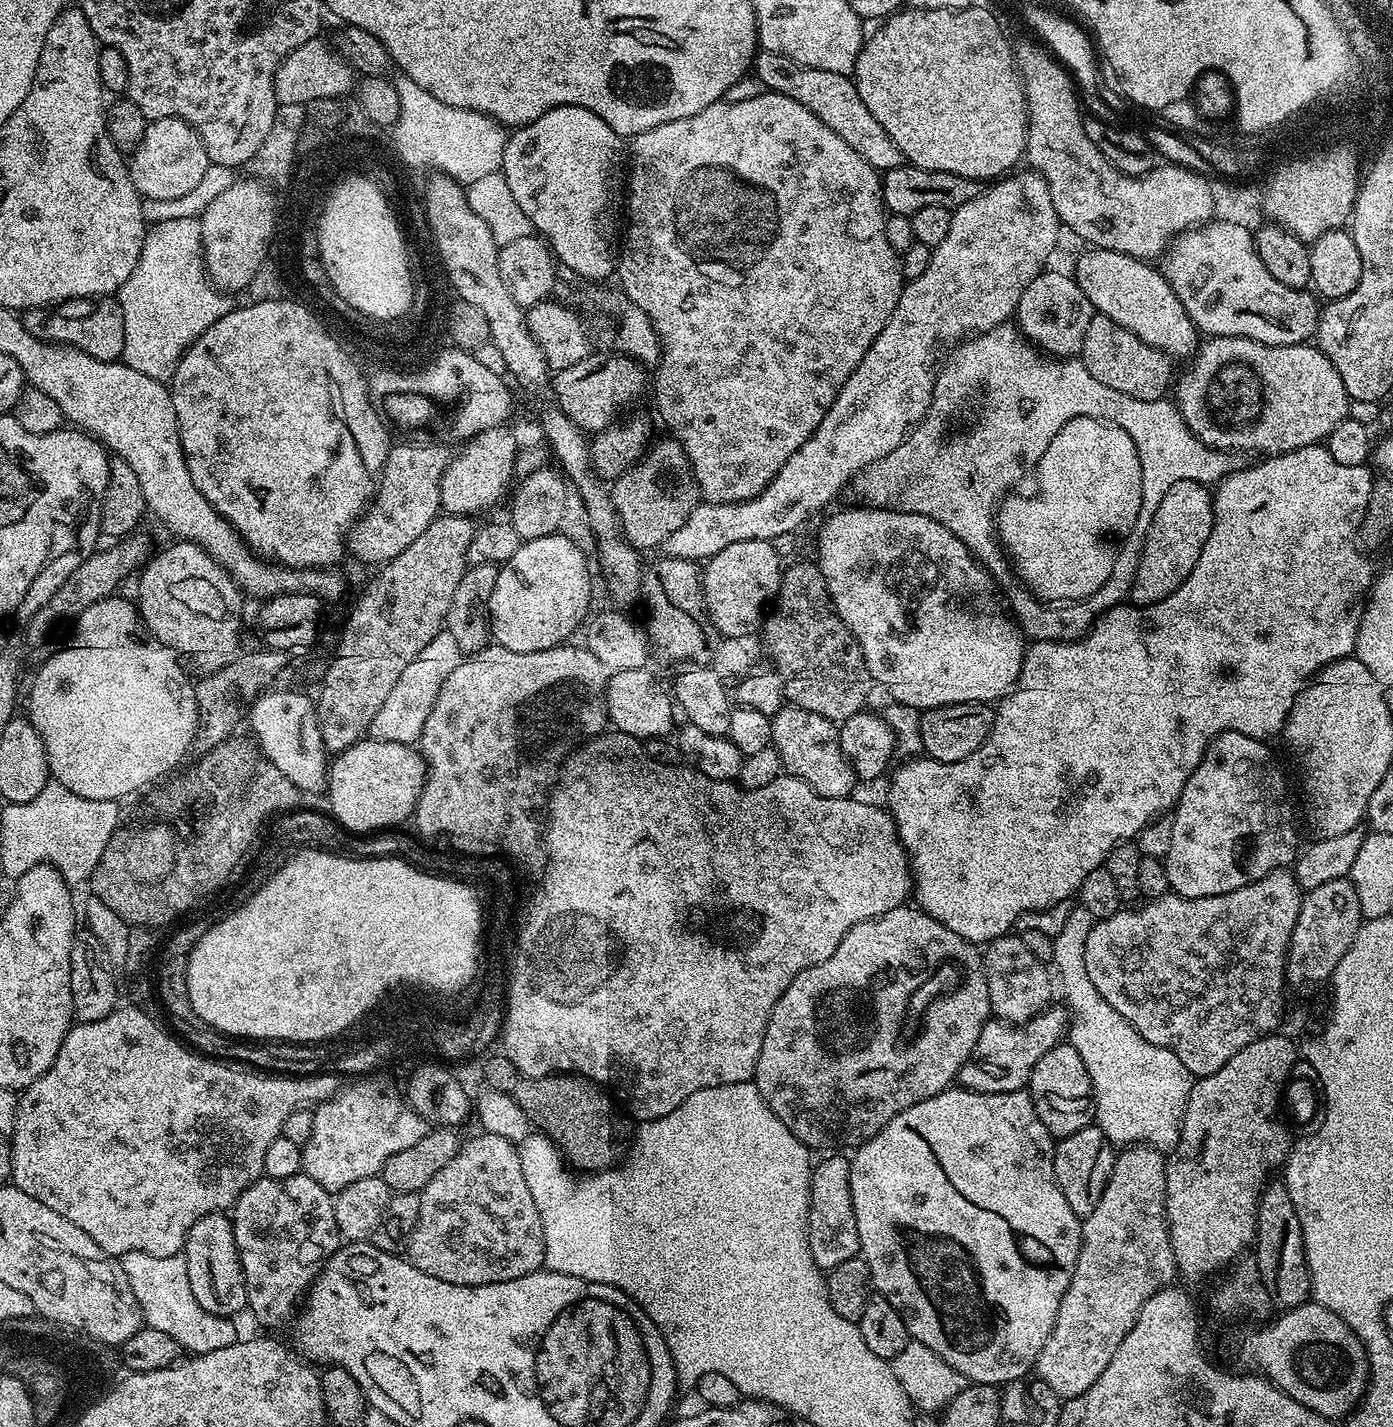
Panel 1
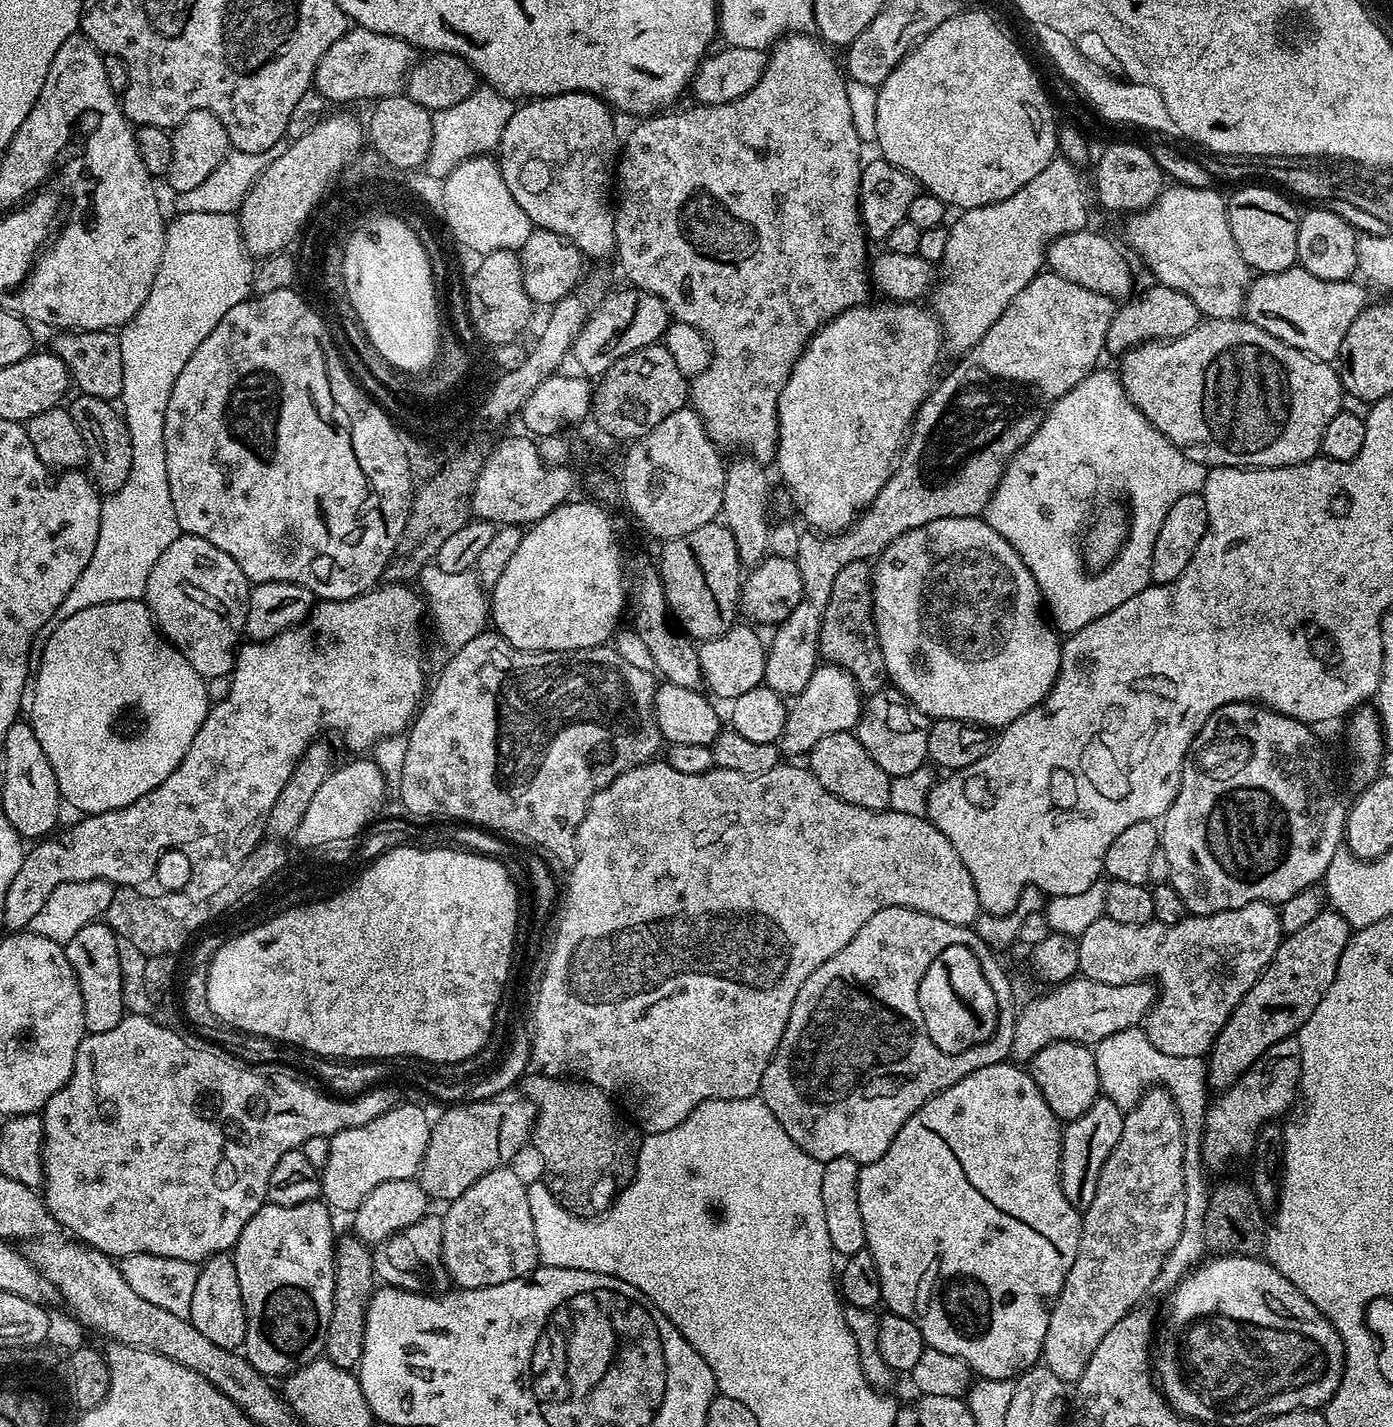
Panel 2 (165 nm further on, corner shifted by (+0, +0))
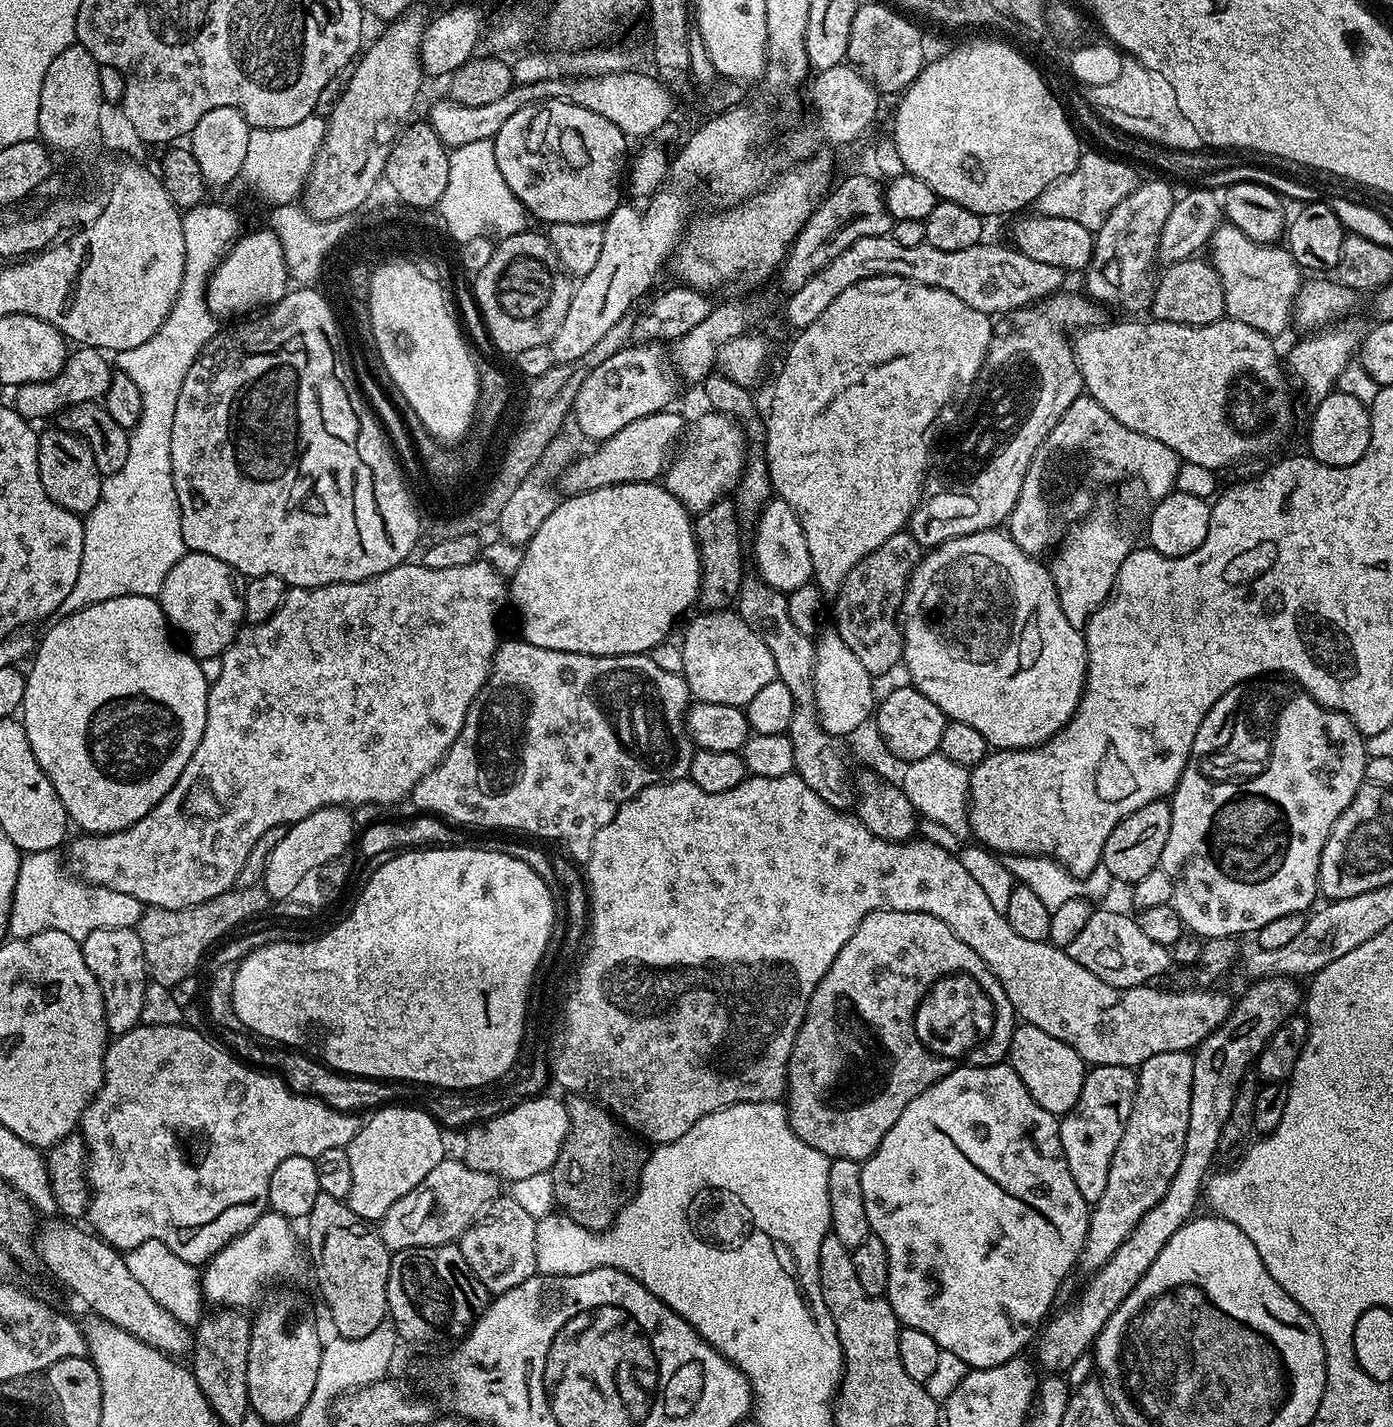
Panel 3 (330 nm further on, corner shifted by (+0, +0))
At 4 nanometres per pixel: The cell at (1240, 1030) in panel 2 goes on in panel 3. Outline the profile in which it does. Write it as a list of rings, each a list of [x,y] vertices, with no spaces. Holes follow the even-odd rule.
[[[1269,978],[1247,985],[1241,1000],[1232,1006],[1232,1013],[1194,1050],[1194,1082],[1190,1090],[1190,1123],[1186,1129],[1186,1146],[1182,1150],[1182,1162],[1167,1187],[1166,1194],[1139,1220],[1126,1242],[1111,1256],[1110,1262],[1097,1269],[1085,1284],[1076,1304],[1051,1315],[1037,1337],[1035,1359],[1048,1372],[1066,1372],[1082,1354],[1095,1343],[1110,1314],[1126,1300],[1142,1275],[1153,1265],[1162,1247],[1174,1233],[1187,1224],[1195,1213],[1198,1196],[1202,1194],[1206,1177],[1213,1167],[1212,1159],[1222,1148],[1220,1135],[1226,1118],[1230,1118],[1230,1106],[1236,1097],[1242,1078],[1249,1075],[1248,1068],[1257,1063],[1268,1039],[1280,1029],[1289,1016],[1302,1004],[1302,988],[1292,978]]]

